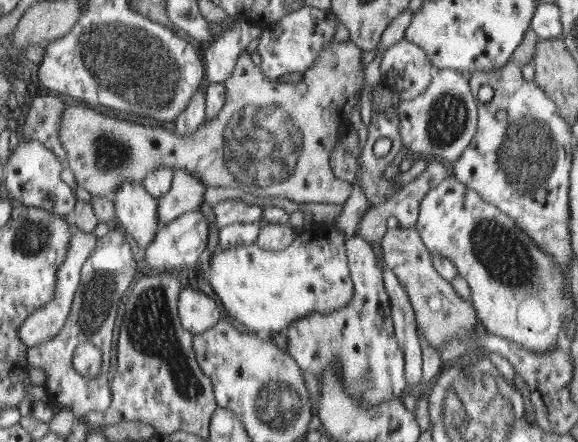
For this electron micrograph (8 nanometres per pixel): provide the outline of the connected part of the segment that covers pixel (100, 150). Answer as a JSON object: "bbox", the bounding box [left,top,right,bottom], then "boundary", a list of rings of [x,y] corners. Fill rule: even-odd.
{"bbox":[62,39,364,203],"boundary":[[[350,39],[333,43],[316,59],[312,68],[304,73],[306,82],[306,115],[296,117],[296,105],[292,105],[292,89],[288,83],[278,79],[270,79],[262,73],[262,69],[252,62],[245,53],[232,71],[232,75],[224,82],[226,99],[220,112],[204,120],[194,134],[180,136],[175,124],[158,123],[154,126],[130,122],[110,117],[88,106],[71,106],[63,113],[62,138],[64,149],[67,150],[69,167],[75,181],[92,196],[112,197],[123,181],[132,179],[141,182],[154,169],[170,167],[174,171],[183,169],[198,177],[207,186],[234,187],[242,186],[242,191],[262,197],[286,197],[294,203],[336,203],[346,202],[352,193],[353,183],[340,180],[331,168],[331,156],[336,149],[336,137],[342,121],[342,111],[354,105],[360,105],[364,89],[364,70],[361,49]]]}

